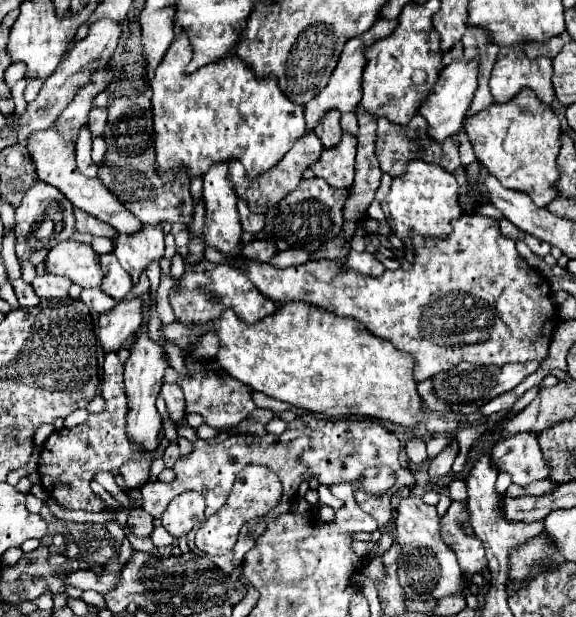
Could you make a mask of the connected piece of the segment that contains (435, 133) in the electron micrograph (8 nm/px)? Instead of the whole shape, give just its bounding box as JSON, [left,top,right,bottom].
[418,58,478,142]

